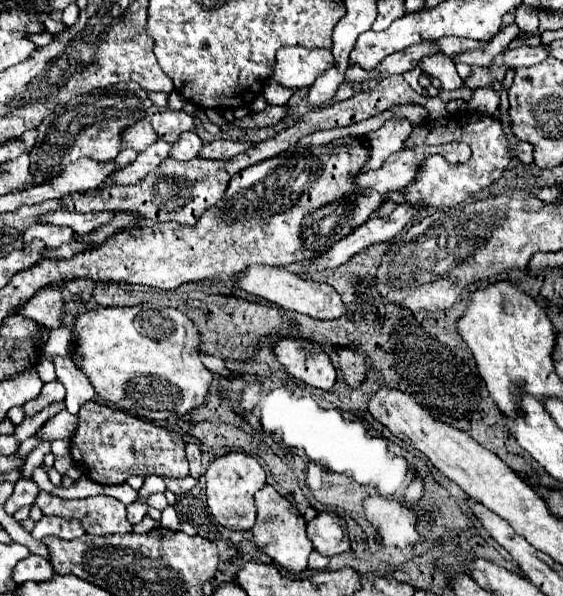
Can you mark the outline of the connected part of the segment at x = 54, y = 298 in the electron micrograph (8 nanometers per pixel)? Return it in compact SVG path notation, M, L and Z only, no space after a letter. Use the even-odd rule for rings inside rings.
M45 289L35 295L35 299L29 299L29 305L25 305L19 313L45 325L47 329L59 329L63 327L61 315L63 315L63 295L59 289Z

